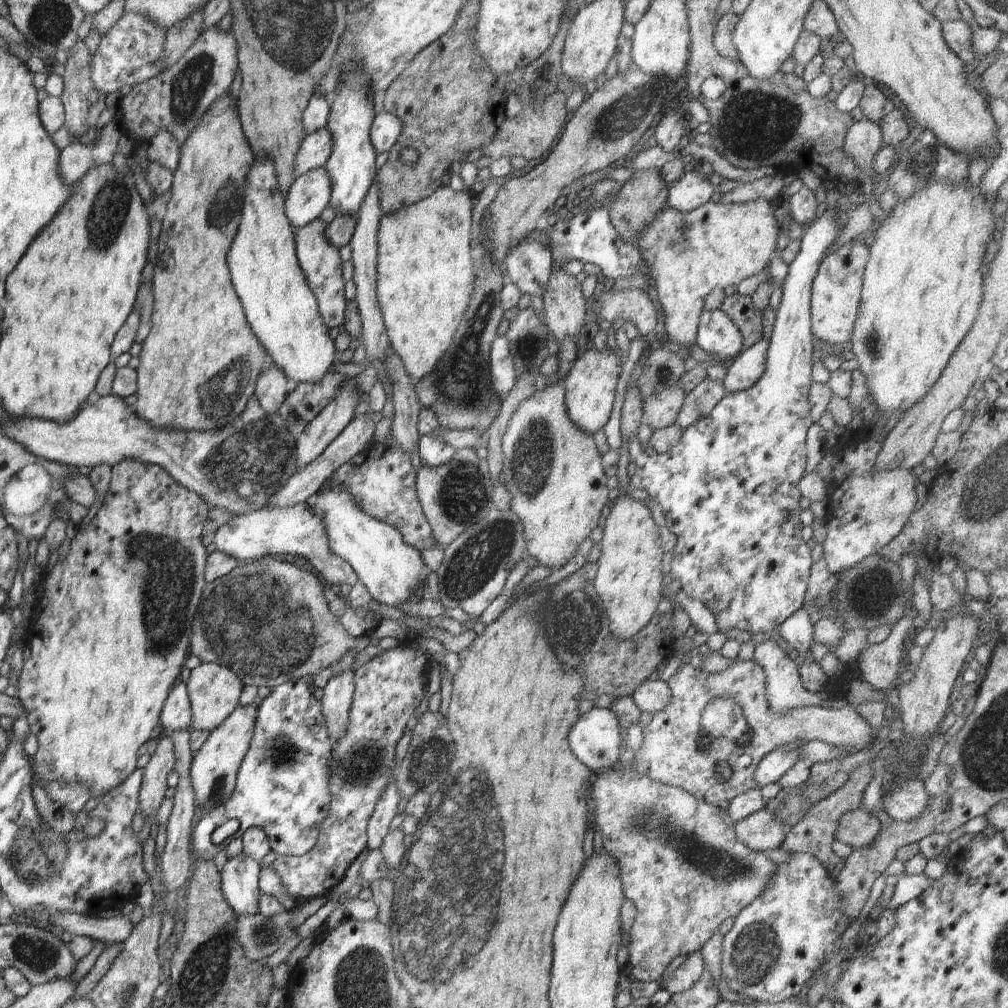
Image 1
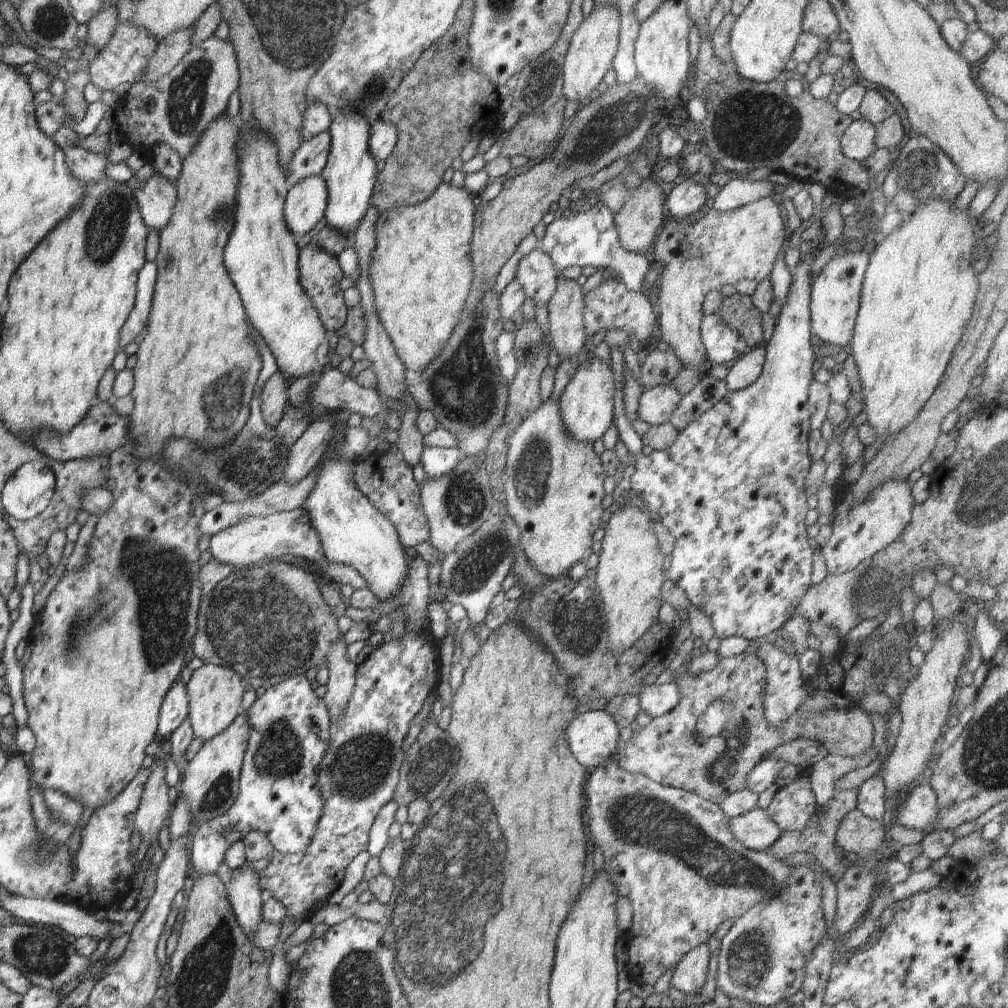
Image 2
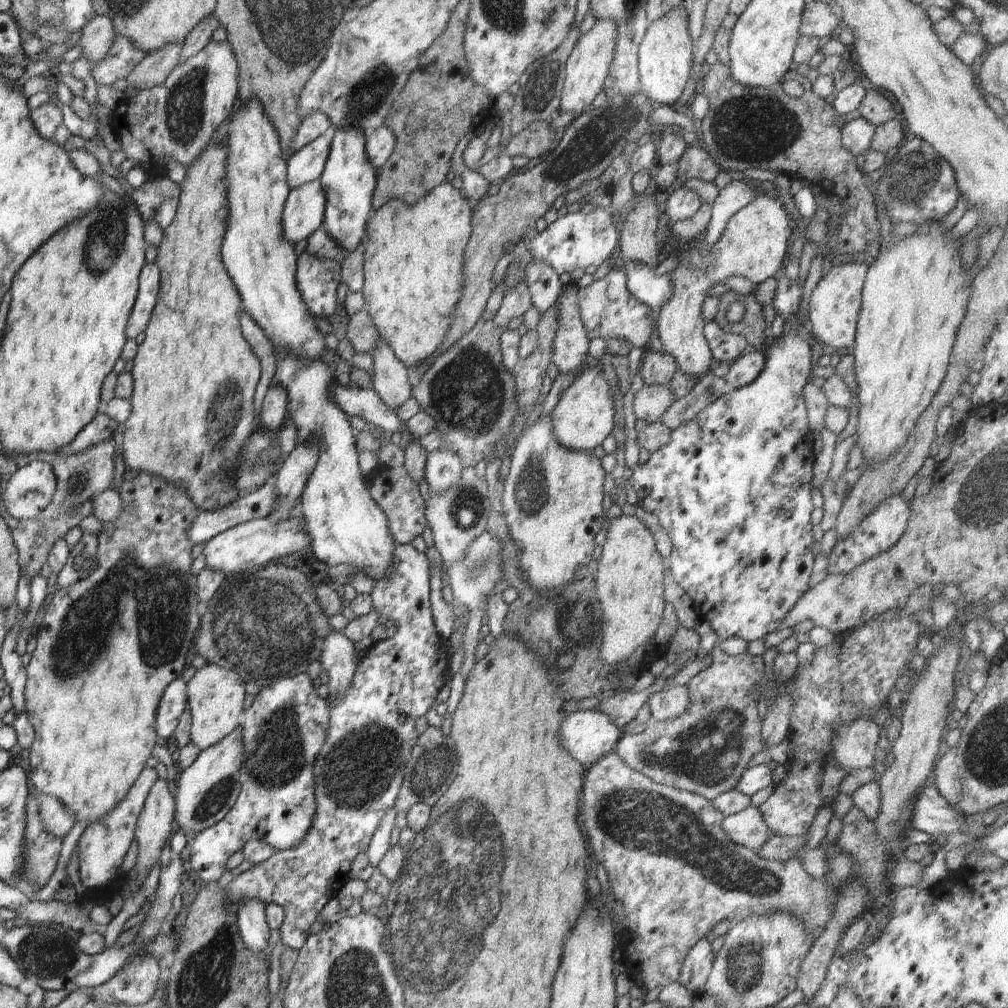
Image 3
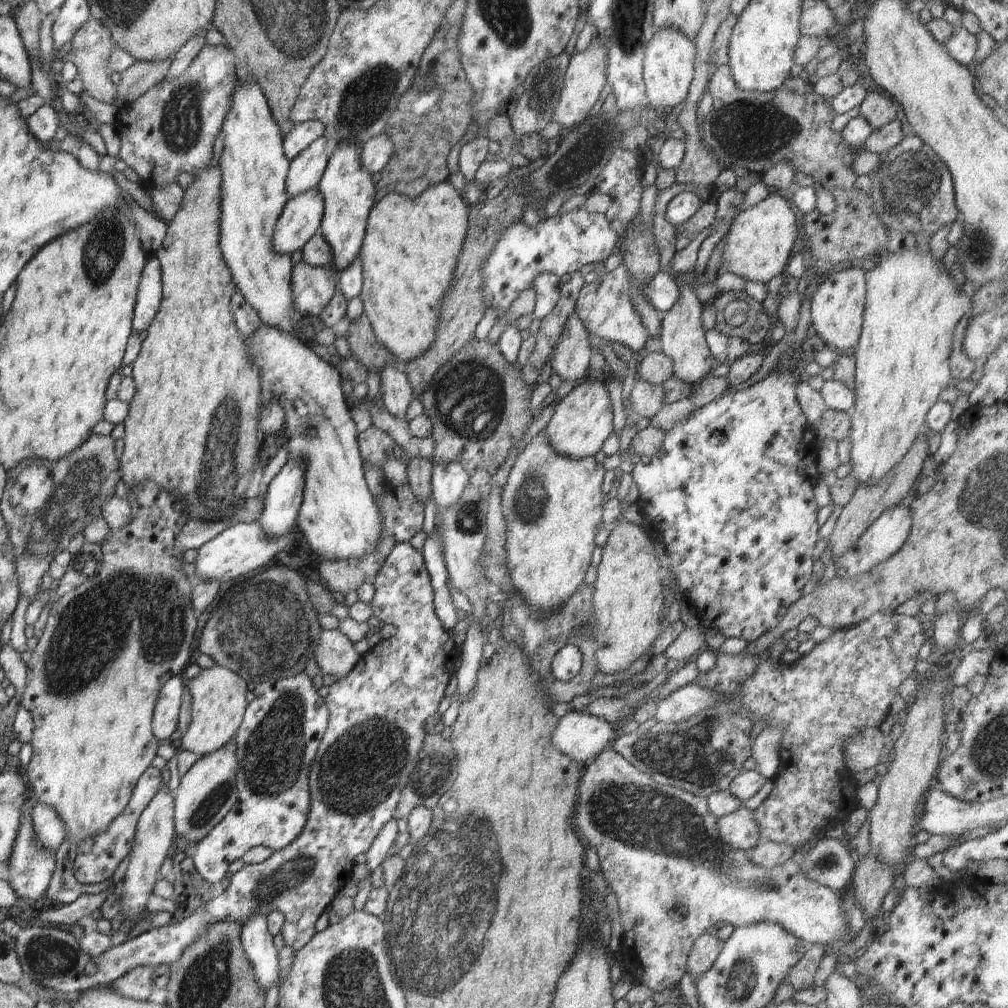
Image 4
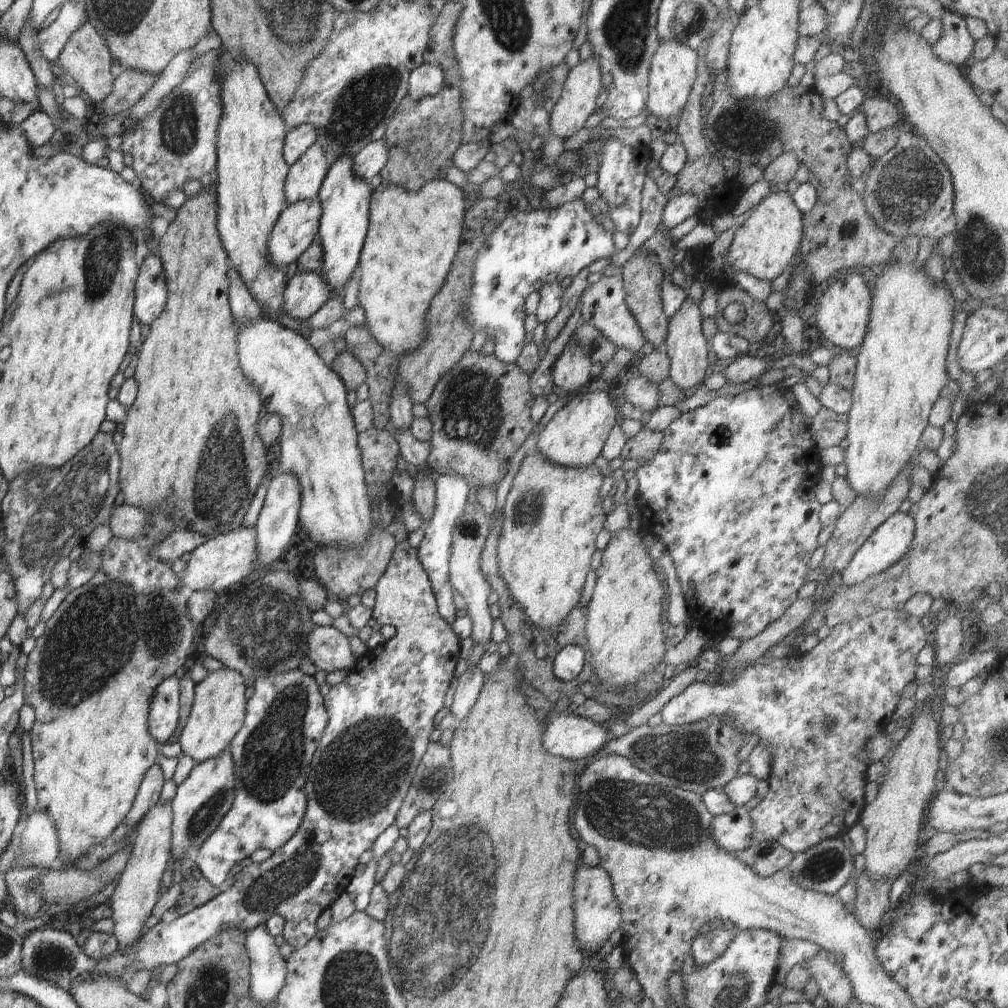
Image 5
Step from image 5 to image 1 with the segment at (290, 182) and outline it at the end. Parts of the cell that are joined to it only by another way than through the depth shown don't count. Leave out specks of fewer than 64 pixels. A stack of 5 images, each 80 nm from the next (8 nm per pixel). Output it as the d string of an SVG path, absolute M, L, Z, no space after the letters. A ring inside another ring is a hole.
M324 127L307 134L295 156L295 173L306 174L309 170L324 167L332 152L332 133Z

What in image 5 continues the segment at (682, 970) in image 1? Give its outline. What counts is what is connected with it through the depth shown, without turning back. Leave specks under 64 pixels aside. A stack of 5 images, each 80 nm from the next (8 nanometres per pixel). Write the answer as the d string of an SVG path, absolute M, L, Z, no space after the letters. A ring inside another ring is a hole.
M720 925L714 926L709 933L699 933L693 940L690 952L695 964L700 967L709 965L719 956L722 956L738 931L740 930L736 927L726 930Z

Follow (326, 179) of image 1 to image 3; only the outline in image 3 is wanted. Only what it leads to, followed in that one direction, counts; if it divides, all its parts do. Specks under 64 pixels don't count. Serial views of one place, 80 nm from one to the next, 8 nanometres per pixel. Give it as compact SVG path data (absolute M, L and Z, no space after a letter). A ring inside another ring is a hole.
M320 180L293 188L288 193L281 216L286 240L296 244L318 230L323 224L326 201Z

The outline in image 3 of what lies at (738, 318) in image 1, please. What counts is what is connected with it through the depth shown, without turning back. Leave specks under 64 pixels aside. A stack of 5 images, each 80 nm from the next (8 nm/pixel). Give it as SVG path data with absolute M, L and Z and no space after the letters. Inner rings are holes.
M729 291L719 297L719 307L715 321L726 332L736 333L743 336L749 344L749 349L763 351L767 344L766 322L762 315L763 306L757 301L753 293L738 293ZM732 302L742 302L745 312L739 322L729 322L726 319L726 311Z

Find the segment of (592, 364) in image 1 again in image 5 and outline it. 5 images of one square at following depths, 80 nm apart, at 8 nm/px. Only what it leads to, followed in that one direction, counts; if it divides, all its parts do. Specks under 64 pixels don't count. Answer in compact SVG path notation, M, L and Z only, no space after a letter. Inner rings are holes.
M578 392L547 422L539 435L536 451L550 462L565 467L585 467L600 456L605 440L617 423L617 412L608 392Z

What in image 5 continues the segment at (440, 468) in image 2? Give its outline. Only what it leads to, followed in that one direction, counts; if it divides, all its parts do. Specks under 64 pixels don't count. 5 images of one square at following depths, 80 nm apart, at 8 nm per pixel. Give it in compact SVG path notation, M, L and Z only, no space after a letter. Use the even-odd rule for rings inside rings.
M448 471L441 475L435 475L435 511L425 535L417 548L418 558L430 579L434 596L437 602L437 609L440 616L449 624L456 620L456 607L453 603L453 586L449 579L450 545L452 540L453 524L456 524L458 517L463 515L468 495L472 490L469 488L467 480L457 472Z

